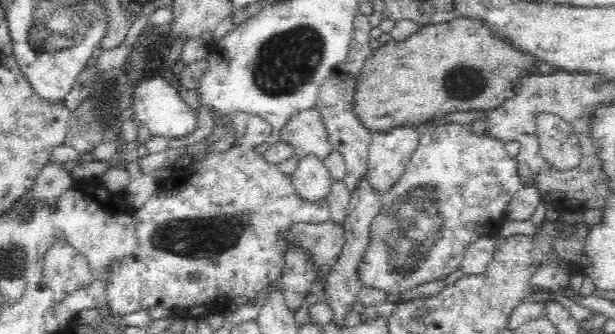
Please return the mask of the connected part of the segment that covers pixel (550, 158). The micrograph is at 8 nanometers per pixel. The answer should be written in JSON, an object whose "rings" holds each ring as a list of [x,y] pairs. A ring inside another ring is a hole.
{"rings":[[[550,113],[541,114],[537,135],[542,156],[552,166],[571,169],[581,162],[581,144],[570,123]]]}

